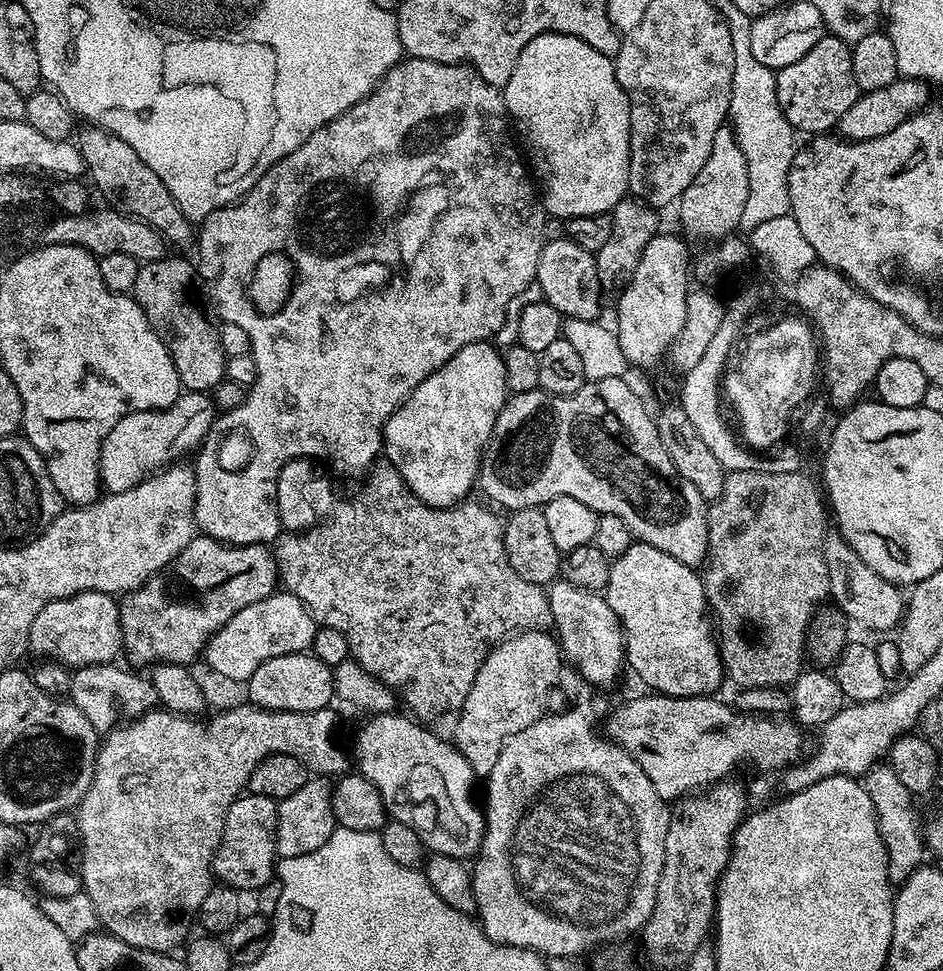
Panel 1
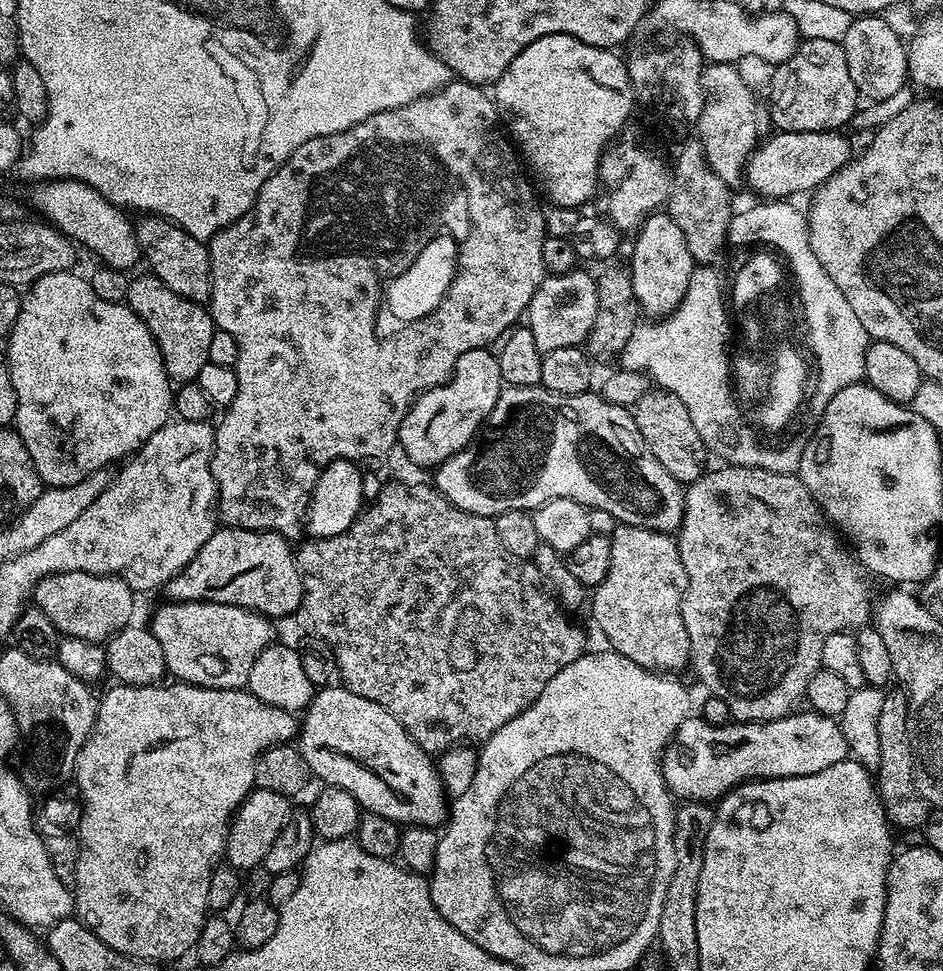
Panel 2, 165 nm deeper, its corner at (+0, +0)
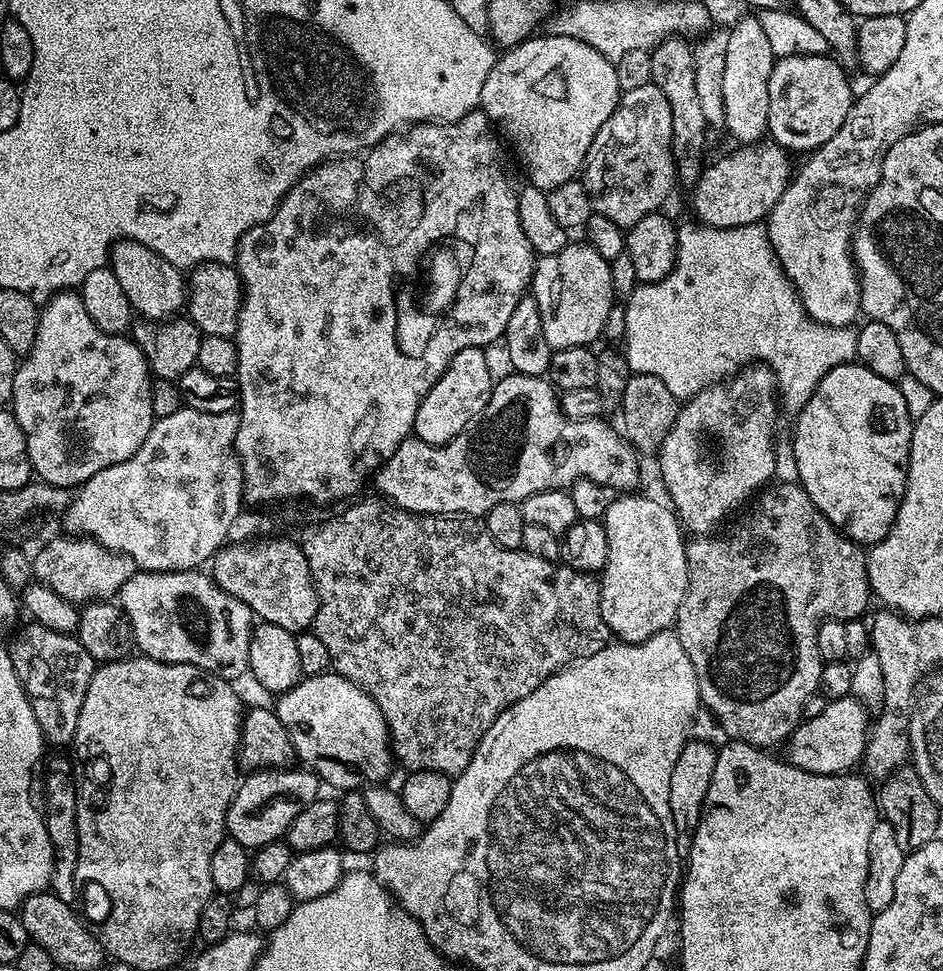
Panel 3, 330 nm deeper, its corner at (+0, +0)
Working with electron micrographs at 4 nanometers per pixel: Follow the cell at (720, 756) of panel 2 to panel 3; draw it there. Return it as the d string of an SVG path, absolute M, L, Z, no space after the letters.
M853 698L828 700L825 705L817 716L809 715L792 731L786 741L786 760L807 772L834 776L855 769L852 767L863 761L870 733L870 718L868 720L869 713L864 705Z

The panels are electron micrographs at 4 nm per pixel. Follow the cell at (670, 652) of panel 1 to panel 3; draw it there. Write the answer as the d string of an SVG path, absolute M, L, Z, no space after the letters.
M620 494L609 499L608 509L602 517L606 542L610 542L608 561L599 577L602 618L606 618L606 626L613 637L626 644L641 644L654 634L669 631L675 625L682 598L688 589L686 536L683 536L685 533L675 511L667 503L659 504L648 496L636 495L640 494Z

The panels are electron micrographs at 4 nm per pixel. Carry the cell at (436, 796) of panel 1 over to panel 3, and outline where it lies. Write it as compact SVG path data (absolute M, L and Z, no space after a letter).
M331 670L320 676L306 676L289 692L279 693L274 710L290 734L297 757L311 771L320 777L325 785L339 790L356 790L361 786L371 786L377 782L387 781L388 771L394 765L394 753L390 743L388 727L378 710L376 703L354 682L342 678Z

